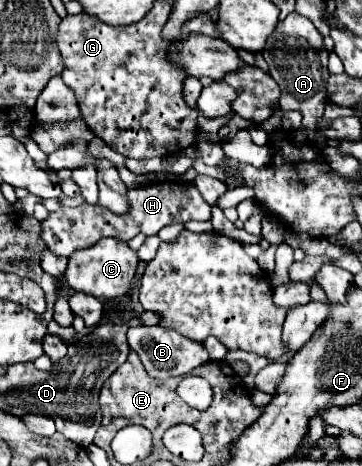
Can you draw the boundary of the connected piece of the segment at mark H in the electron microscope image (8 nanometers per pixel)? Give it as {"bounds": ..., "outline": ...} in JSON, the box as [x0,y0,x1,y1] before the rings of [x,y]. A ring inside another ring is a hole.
{"bounds":[41,181,211,257],"outline":[[[157,181],[157,183],[145,183],[141,187],[129,189],[129,211],[123,215],[115,215],[109,209],[103,209],[101,205],[79,205],[79,207],[63,207],[61,217],[53,221],[41,223],[41,237],[47,243],[47,247],[55,255],[69,257],[75,249],[85,249],[95,245],[103,237],[117,237],[121,241],[129,241],[135,235],[157,235],[161,227],[169,223],[187,223],[191,219],[195,221],[209,221],[211,219],[211,207],[207,201],[203,201],[201,193],[191,183],[169,183],[169,181]]]}

